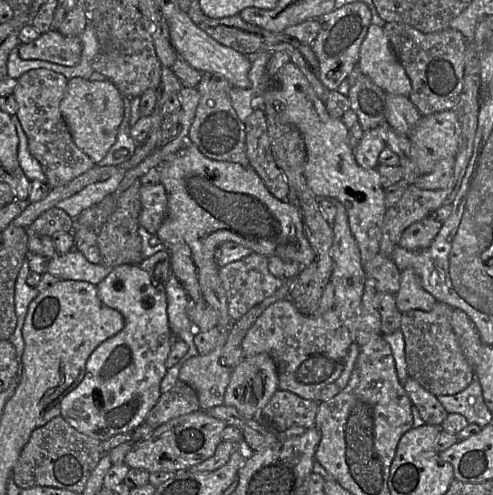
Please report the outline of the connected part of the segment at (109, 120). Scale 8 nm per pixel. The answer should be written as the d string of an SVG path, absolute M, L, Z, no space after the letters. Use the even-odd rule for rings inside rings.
M73 78L68 81L60 112L76 146L98 165L116 142L118 130L124 119L122 94L109 80Z

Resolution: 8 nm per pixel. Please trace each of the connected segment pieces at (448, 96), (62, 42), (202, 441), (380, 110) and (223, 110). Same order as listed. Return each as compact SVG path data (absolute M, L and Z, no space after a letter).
M395 22L383 27L391 47L410 78L410 101L422 116L453 110L463 89L464 55L467 40L459 31L447 28L433 33L423 33L410 25Z
M50 30L29 44L20 44L18 52L23 60L76 66L81 60L82 42L79 36L64 36L58 30Z
M202 410L177 417L155 429L149 439L126 455L124 463L149 473L187 470L214 455L223 441L222 432L226 426L226 422Z
M355 66L348 75L350 108L365 131L387 125L386 92Z
M212 73L202 74L197 86L200 99L189 131L189 140L207 158L249 167L250 164L246 154L245 123L238 118L232 106L229 96L231 88L231 84L220 75Z

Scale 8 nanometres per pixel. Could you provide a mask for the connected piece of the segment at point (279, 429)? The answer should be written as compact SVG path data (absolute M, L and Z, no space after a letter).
M278 389L258 419L275 434L282 434L292 426L305 429L316 427L318 410L318 401L304 399L292 392Z

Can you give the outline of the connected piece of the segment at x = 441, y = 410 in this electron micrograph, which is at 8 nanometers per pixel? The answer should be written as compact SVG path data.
M410 376L405 380L403 387L425 424L441 426L449 413L438 398Z

